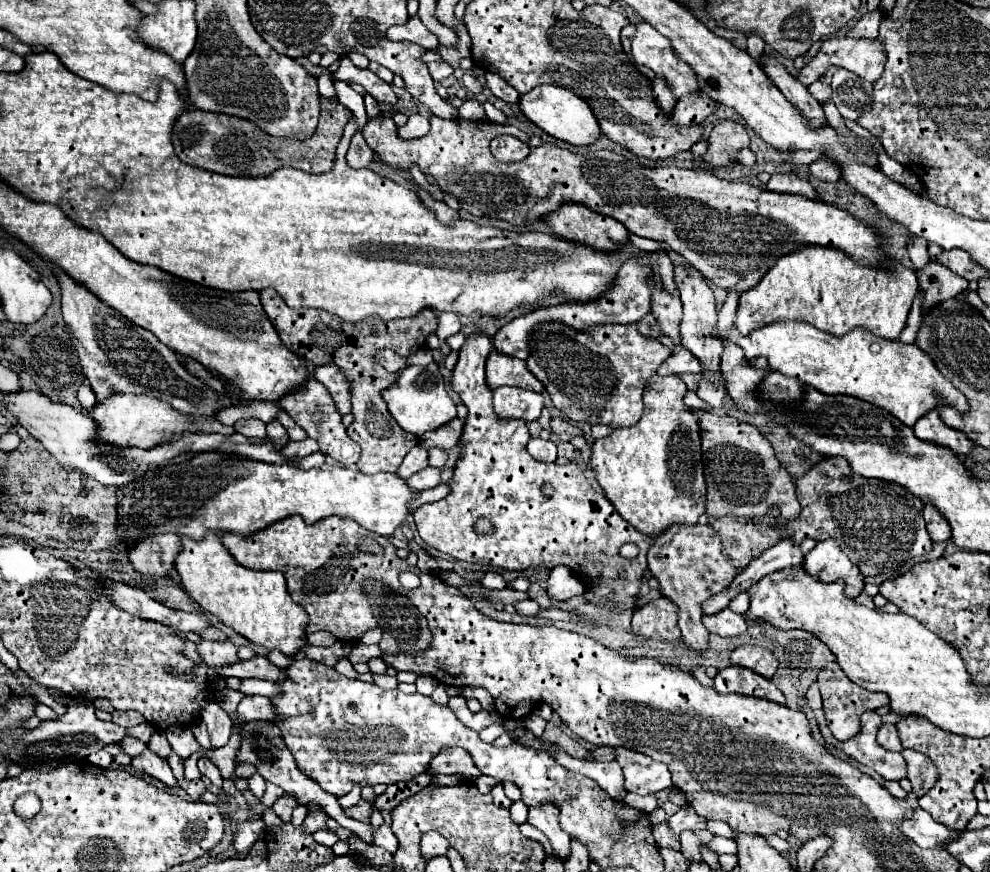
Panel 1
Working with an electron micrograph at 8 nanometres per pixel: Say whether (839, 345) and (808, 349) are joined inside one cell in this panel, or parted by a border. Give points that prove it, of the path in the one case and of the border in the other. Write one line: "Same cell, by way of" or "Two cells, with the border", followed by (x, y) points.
Same cell, by way of (816, 347)

